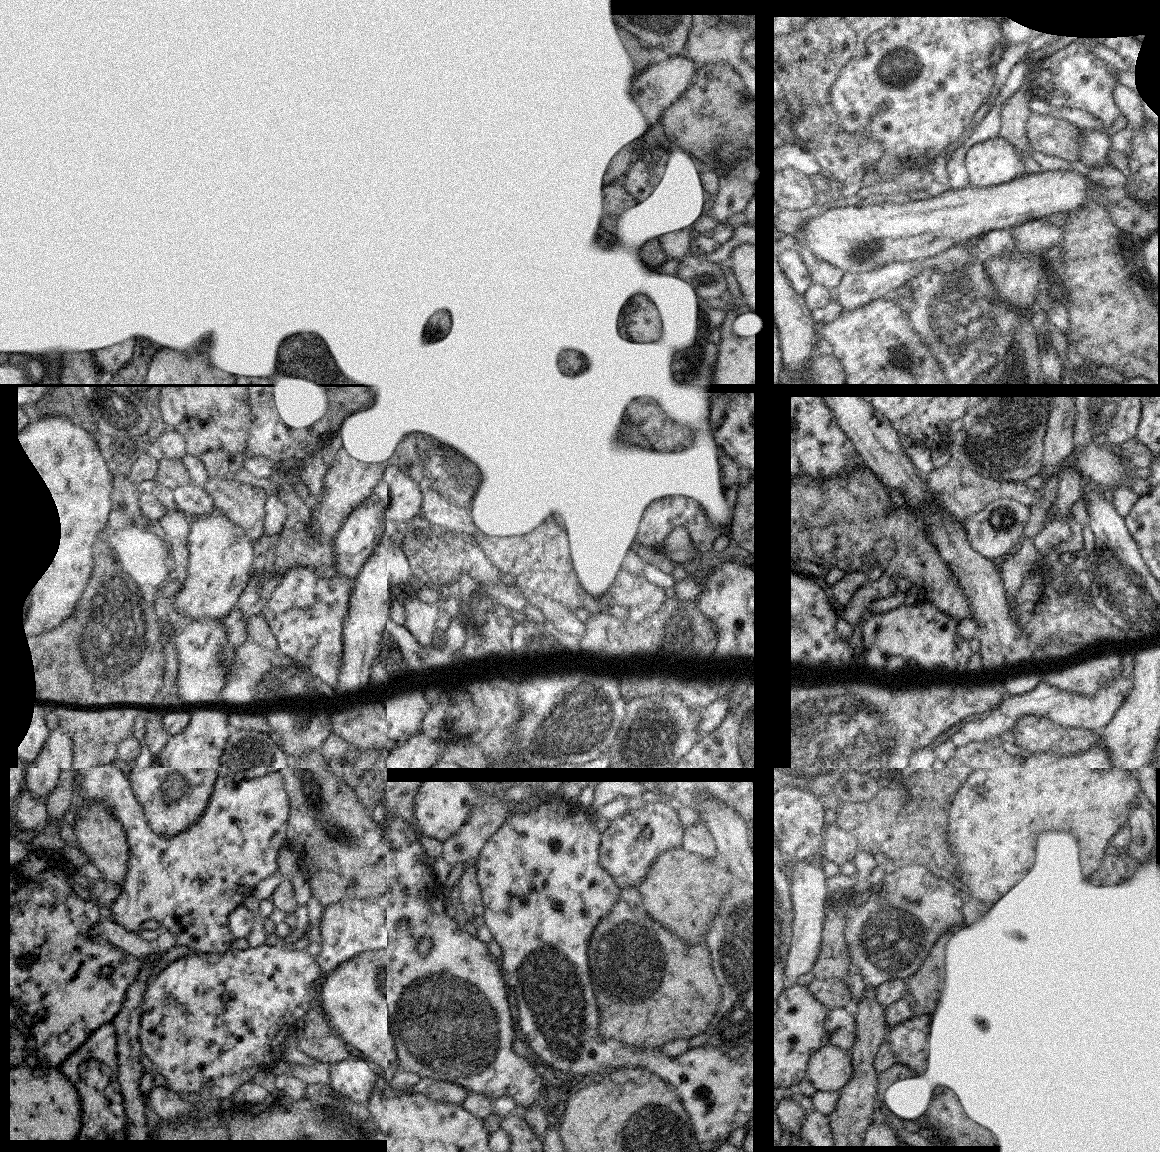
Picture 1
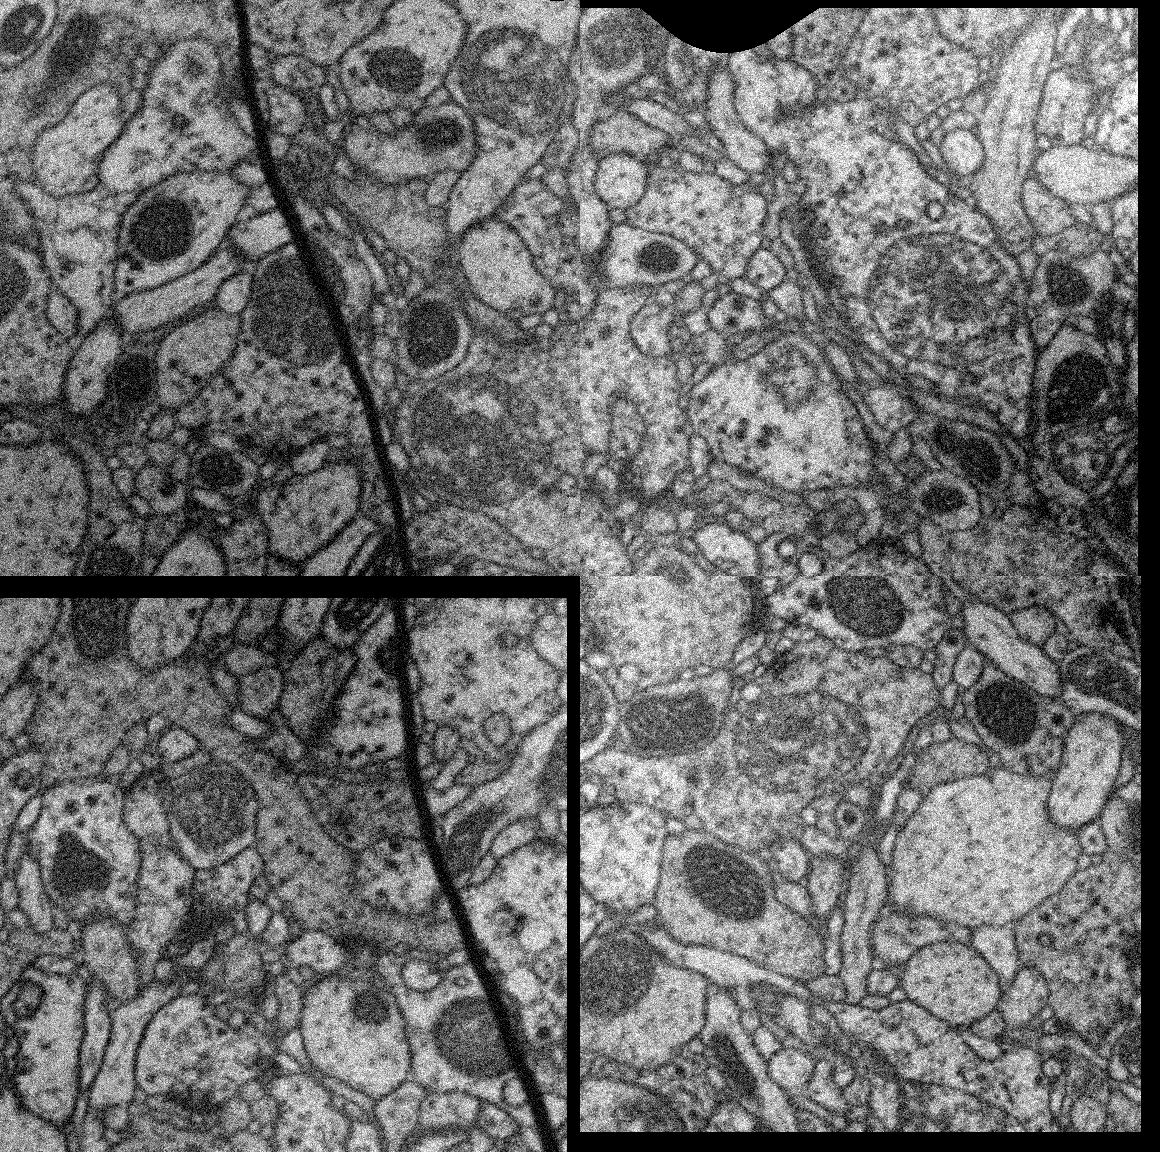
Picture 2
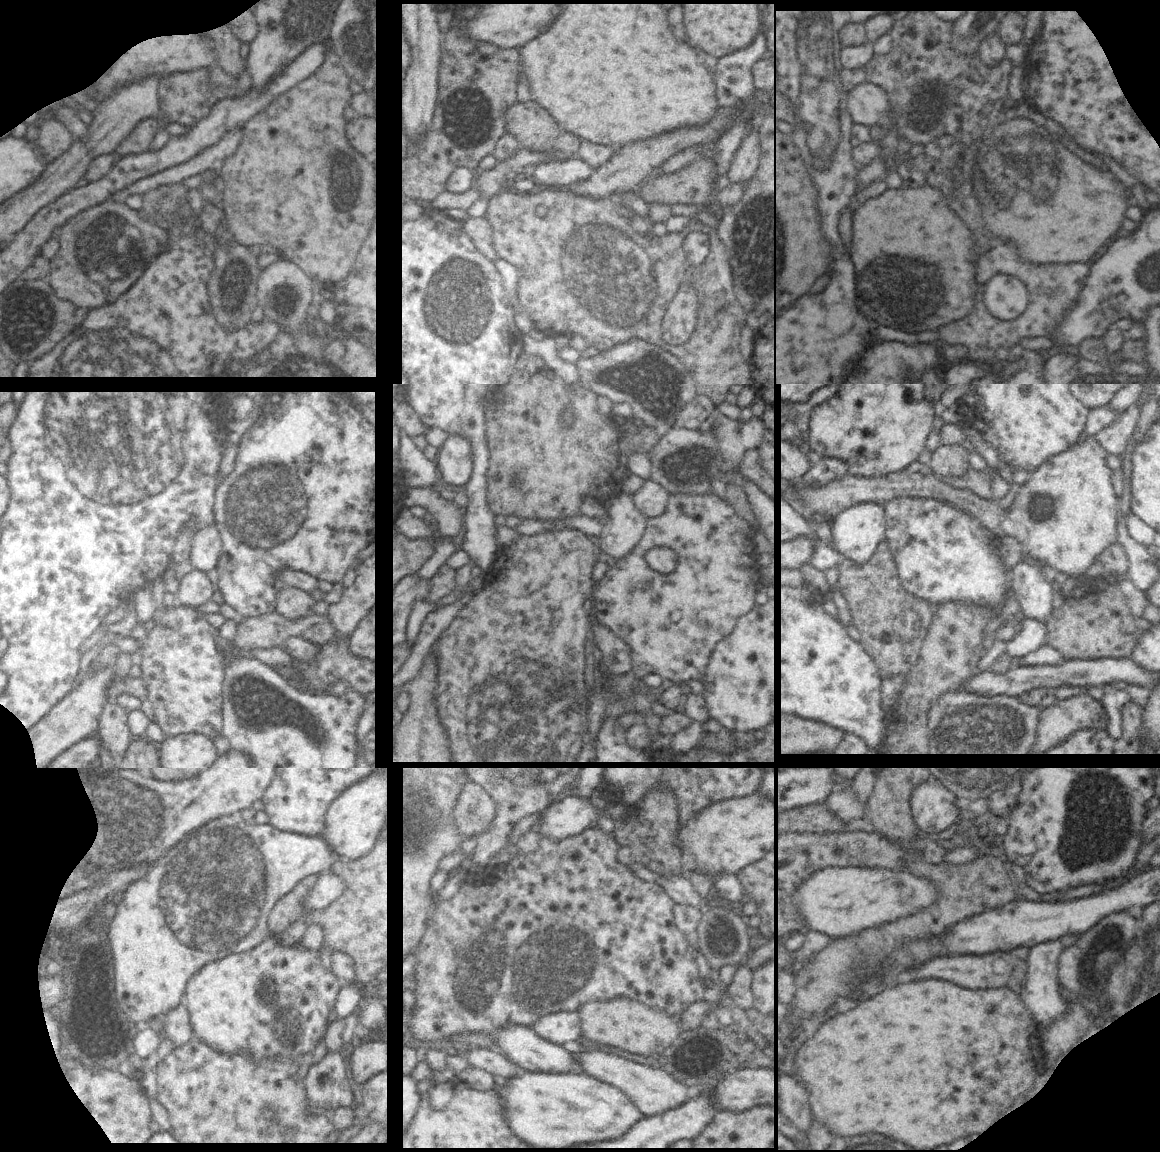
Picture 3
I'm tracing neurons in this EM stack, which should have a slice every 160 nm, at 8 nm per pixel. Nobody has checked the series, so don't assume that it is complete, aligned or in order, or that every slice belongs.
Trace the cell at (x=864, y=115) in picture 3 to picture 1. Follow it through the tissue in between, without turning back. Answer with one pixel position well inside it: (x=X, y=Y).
(x=830, y=1070)

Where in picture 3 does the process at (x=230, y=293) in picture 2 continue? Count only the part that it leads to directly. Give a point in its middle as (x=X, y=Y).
(x=560, y=1026)

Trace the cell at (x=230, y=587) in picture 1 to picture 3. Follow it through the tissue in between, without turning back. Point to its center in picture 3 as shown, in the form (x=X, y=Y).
(x=834, y=900)

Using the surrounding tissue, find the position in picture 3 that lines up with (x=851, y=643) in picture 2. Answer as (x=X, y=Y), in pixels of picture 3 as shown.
(x=499, y=287)

